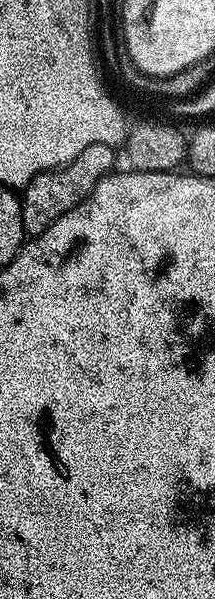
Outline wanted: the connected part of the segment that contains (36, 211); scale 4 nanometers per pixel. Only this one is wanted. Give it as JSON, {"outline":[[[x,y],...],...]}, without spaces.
{"outline":[[[91,143],[84,151],[79,151],[71,163],[61,165],[58,169],[49,169],[46,173],[37,173],[35,179],[31,179],[23,186],[21,198],[21,214],[23,215],[23,227],[29,237],[38,237],[59,215],[67,215],[71,207],[75,207],[80,201],[86,201],[91,191],[100,181],[114,172],[117,161],[114,146],[107,143]]]}

